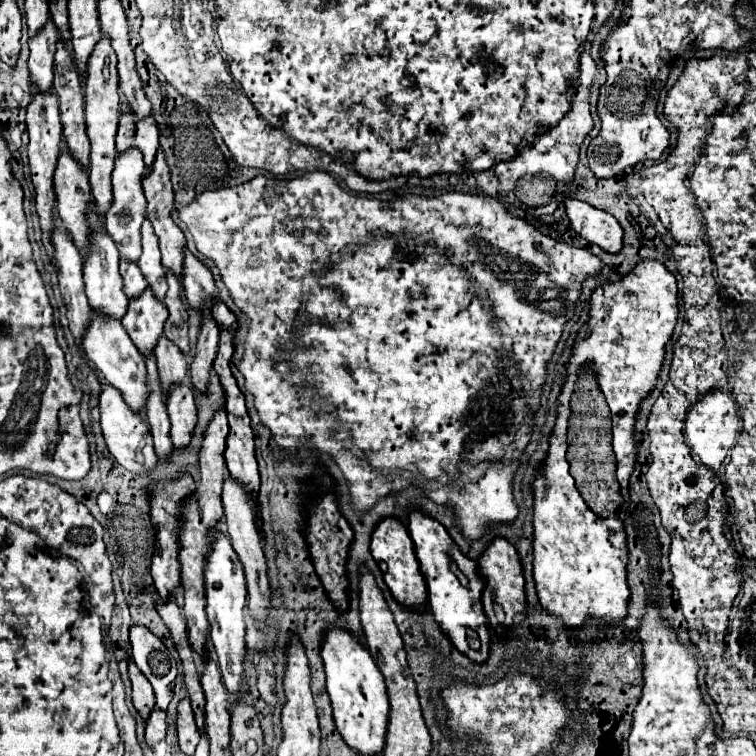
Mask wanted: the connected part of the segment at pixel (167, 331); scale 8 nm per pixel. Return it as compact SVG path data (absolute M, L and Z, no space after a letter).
M168 273L168 293L166 293L166 307L170 311L170 317L164 325L164 335L174 341L184 353L188 353L188 311L182 303L182 283L180 279L174 279L174 275Z

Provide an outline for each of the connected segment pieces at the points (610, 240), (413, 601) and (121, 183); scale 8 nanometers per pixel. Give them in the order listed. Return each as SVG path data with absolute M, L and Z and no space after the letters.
M570 197L564 203L572 229L588 243L594 243L608 253L618 253L622 249L622 227L610 213Z
M384 517L382 523L378 523L378 527L374 529L370 549L372 549L372 557L376 559L376 563L380 565L382 573L384 573L384 581L390 587L394 599L404 603L404 605L422 607L426 603L426 597L428 597L426 581L420 573L418 559L414 555L414 543L412 543L404 523L396 517Z
M122 151L116 155L114 161L114 171L112 171L112 189L114 189L114 199L110 209L106 211L106 229L110 231L112 239L116 241L116 247L120 251L120 257L138 261L138 255L142 253L142 235L140 235L140 225L146 219L146 197L142 191L142 175L144 175L144 159L142 151Z

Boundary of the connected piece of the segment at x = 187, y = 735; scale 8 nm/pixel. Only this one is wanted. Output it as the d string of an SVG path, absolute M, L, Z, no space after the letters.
M184 697L180 699L178 703L178 721L176 721L176 727L178 727L178 743L180 743L180 749L186 753L186 755L192 755L198 741L200 741L200 729L194 721L194 713L192 713L192 707L190 707L190 699Z

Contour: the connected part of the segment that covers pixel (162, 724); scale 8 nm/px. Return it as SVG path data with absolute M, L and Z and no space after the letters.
M154 709L150 713L150 719L146 719L146 741L148 745L154 745L156 741L164 739L166 735L166 713Z

